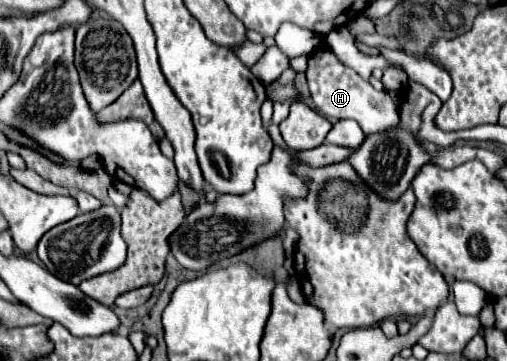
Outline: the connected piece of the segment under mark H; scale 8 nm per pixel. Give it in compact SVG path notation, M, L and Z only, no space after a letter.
M327 43L319 45L307 61L307 85L311 91L311 99L315 109L327 119L355 119L365 133L375 133L381 129L395 127L399 123L399 113L391 95L385 91L373 89L373 85L361 79L351 67L347 67L339 57L331 51Z

